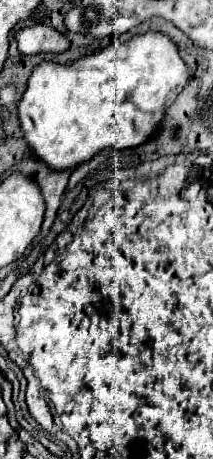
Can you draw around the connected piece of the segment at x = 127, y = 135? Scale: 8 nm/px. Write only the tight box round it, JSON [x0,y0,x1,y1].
[18,32,188,170]

